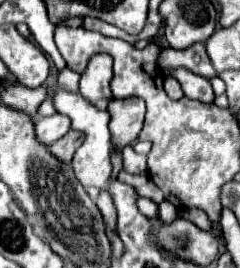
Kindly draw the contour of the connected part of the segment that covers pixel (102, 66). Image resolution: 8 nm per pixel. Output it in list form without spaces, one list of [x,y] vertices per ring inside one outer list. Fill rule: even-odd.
[[[96,54],[88,62],[88,68],[80,78],[80,94],[98,110],[104,110],[112,100],[110,78],[112,78],[112,58],[108,54]]]

